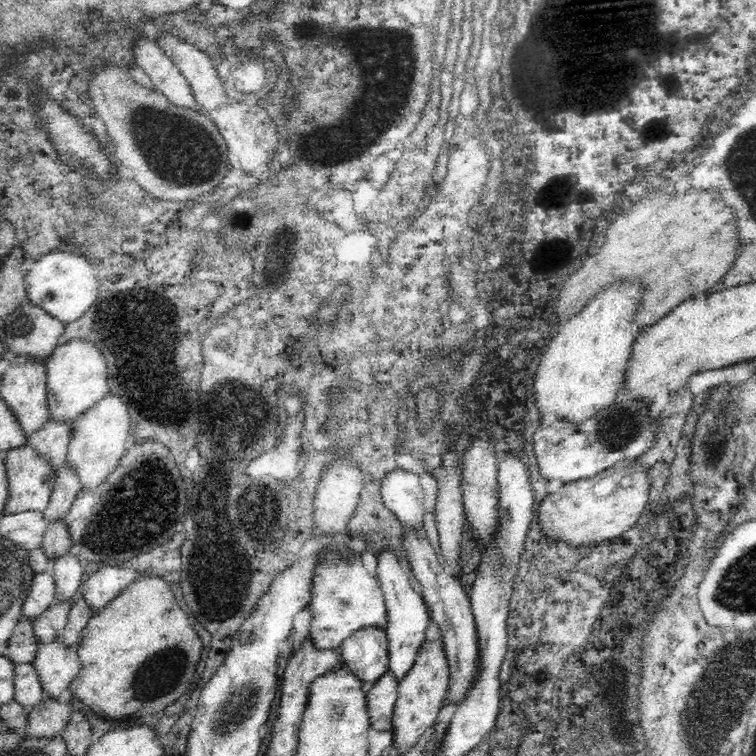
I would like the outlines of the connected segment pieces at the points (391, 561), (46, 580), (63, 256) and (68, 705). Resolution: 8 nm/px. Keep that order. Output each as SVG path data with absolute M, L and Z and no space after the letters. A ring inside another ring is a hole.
M384 544L377 556L377 581L385 595L386 608L388 608L389 622L386 623L387 643L389 648L389 666L387 671L400 683L408 675L418 656L420 647L425 642L424 632L428 628L430 619L428 607L412 588L410 570L404 569L401 557L388 550Z
M38 572L34 575L33 583L29 588L24 606L21 608L21 616L35 620L55 600L55 578L52 574Z
M66 252L45 254L29 268L24 280L27 300L64 324L78 320L97 302L99 282L92 264L86 262L84 256L72 256Z
M44 698L42 702L28 709L28 724L22 735L42 737L47 742L50 737L63 731L73 708L72 701L61 702L57 698Z

